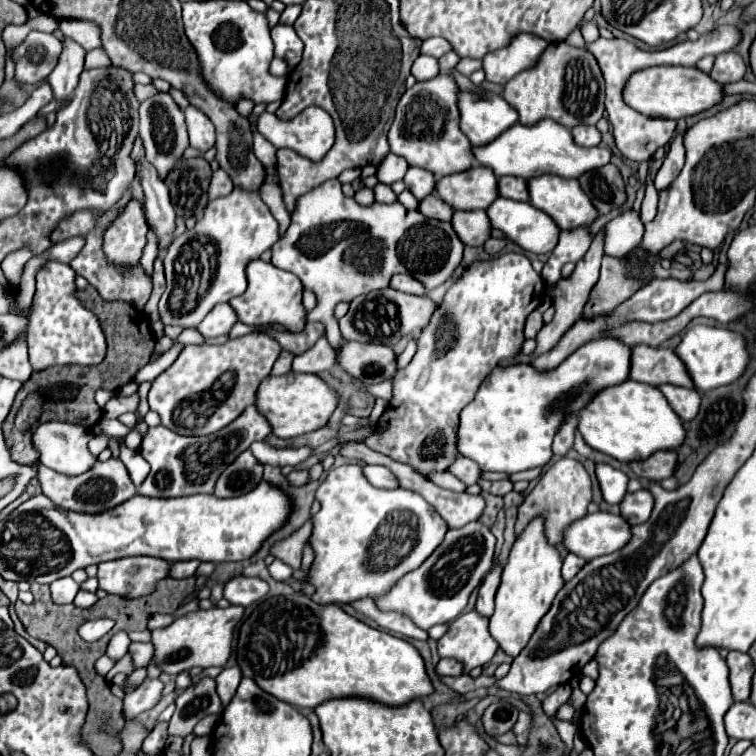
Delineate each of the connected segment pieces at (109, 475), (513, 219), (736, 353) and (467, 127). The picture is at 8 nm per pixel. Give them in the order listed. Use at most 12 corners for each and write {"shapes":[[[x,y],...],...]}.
{"shapes":[[[120,459],[76,477],[42,465],[42,493],[92,515],[136,495]],[[498,199],[492,227],[524,251],[554,251],[560,235],[544,211]],[[696,325],[676,347],[698,391],[752,363],[740,331]],[[460,91],[460,129],[484,147],[518,123],[502,95]]]}

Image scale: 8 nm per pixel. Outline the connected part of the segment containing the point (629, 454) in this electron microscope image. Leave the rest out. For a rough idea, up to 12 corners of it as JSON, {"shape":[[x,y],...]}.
{"shape":[[632,379],[600,391],[578,431],[622,463],[676,451],[682,419]]}

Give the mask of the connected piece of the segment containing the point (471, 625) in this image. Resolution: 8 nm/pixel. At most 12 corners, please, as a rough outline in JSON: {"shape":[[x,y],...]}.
{"shape":[[462,613],[438,639],[440,657],[456,657],[466,673],[498,649],[488,619]]}

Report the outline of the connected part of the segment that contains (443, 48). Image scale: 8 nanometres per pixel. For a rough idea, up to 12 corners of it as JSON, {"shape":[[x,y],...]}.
{"shape":[[440,37],[426,39],[422,53],[442,57],[452,51],[450,43]]}

